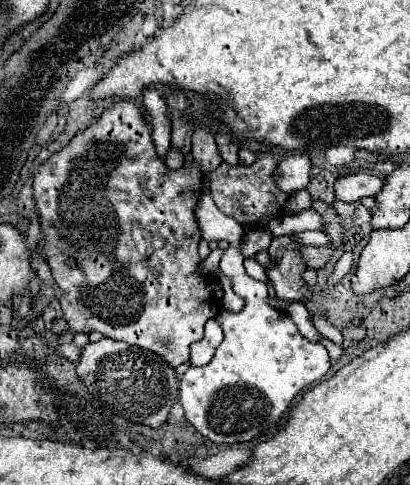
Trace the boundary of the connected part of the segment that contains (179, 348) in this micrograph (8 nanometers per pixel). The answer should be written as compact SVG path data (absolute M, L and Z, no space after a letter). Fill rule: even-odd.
M122 100L116 102L112 108L104 110L102 116L90 124L88 128L80 130L60 152L52 154L34 174L34 200L36 200L36 208L40 214L40 222L42 222L42 232L46 238L44 244L44 252L46 252L46 262L50 264L52 276L58 282L60 290L62 290L62 298L60 298L60 306L64 310L64 318L70 326L70 330L74 332L100 332L108 338L116 338L122 342L128 342L132 346L140 346L146 348L158 356L162 356L170 366L180 366L184 362L188 362L188 348L192 342L202 340L204 336L204 324L208 318L214 318L220 312L220 300L222 300L222 288L214 278L204 278L200 274L196 274L196 266L200 262L198 258L198 243L200 242L200 228L196 224L194 218L194 206L200 198L202 192L202 174L200 174L200 166L196 162L182 166L182 170L170 170L166 166L166 162L156 154L154 142L152 142L152 124L148 120L148 116L144 114L144 110L140 106L136 106L130 100ZM162 342L170 342L170 350L166 350L162 346Z

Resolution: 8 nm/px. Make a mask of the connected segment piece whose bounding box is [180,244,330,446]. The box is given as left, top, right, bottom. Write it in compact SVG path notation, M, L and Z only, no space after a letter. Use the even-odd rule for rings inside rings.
M230 244L220 260L220 270L232 280L232 288L238 296L246 300L246 306L238 314L218 314L216 320L224 330L224 340L216 348L216 354L210 364L202 368L188 368L180 382L180 402L186 408L188 422L208 440L216 444L236 444L236 442L250 442L262 432L268 432L284 412L290 408L292 400L306 388L324 378L330 368L328 352L322 344L312 344L300 336L296 324L290 320L286 312L280 312L266 304L268 288L264 282L250 278L244 272L244 256L238 250L238 244Z

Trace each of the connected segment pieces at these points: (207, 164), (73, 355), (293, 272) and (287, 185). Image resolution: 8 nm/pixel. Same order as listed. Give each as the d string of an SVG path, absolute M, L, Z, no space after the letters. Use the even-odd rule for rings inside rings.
M200 126L192 136L192 156L202 166L204 172L212 172L220 166L222 156L214 140L214 132L206 126Z
M60 344L60 346L56 346L56 354L70 360L70 362L76 362L80 356L80 348L74 344Z
M294 234L274 238L268 254L276 266L268 272L268 278L274 282L274 292L282 300L302 300L308 296L308 290L304 288L302 272L304 272L304 262L300 258L302 248L306 248Z
M294 154L278 162L274 178L278 188L282 188L284 192L296 192L310 184L310 170L312 170L310 156Z

